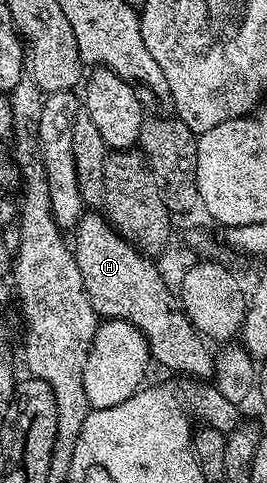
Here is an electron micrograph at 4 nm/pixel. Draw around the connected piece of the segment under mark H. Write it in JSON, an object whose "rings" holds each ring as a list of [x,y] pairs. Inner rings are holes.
{"rings":[[[99,212],[84,213],[78,226],[73,230],[75,263],[77,268],[81,268],[81,280],[85,284],[85,292],[93,304],[96,315],[103,320],[120,318],[136,326],[147,340],[152,359],[156,363],[159,361],[165,369],[176,370],[179,374],[185,374],[181,376],[191,380],[210,379],[215,374],[215,358],[210,348],[206,346],[208,343],[203,334],[195,329],[188,318],[187,311],[183,309],[183,303],[180,302],[180,295],[174,289],[171,291],[171,286],[163,279],[162,272],[151,263],[154,261],[148,255],[142,254],[132,242],[128,242],[122,233],[102,213],[100,214]]]}

